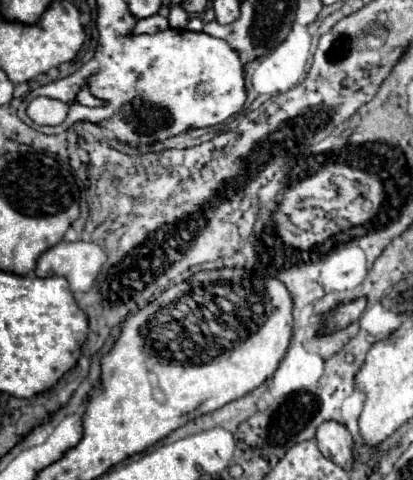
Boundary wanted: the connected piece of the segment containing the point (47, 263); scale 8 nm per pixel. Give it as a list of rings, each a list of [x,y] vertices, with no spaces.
[[[60,242],[40,256],[36,276],[64,276],[72,292],[88,292],[104,262],[106,252],[94,242]]]

